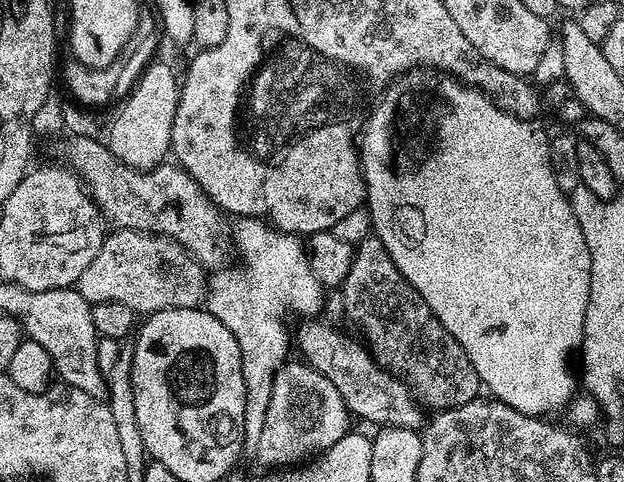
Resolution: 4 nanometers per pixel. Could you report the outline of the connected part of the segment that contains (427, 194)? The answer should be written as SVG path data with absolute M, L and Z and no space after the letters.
M414 70L406 72L403 76L398 76L388 88L380 93L381 101L377 105L372 105L371 111L365 117L365 123L359 133L359 159L361 161L361 174L365 177L365 198L364 203L367 205L367 211L372 224L372 235L381 239L383 246L387 250L387 254L391 254L391 262L395 262L395 266L403 274L403 278L407 278L407 282L411 282L411 286L423 298L423 302L427 302L427 306L431 306L431 310L435 314L435 318L439 318L439 322L446 328L447 331L455 337L459 342L459 346L463 346L463 350L467 354L467 358L471 362L471 366L475 366L475 370L479 374L482 385L486 389L489 388L496 399L501 400L507 406L511 406L515 410L519 410L528 416L538 418L548 417L548 412L560 413L562 409L568 405L569 401L575 395L573 389L573 380L575 384L575 372L569 369L569 355L576 353L581 347L581 339L583 338L583 322L587 318L587 302L591 294L591 254L587 250L587 238L583 238L583 234L579 230L579 222L575 218L575 210L571 203L570 197L559 186L559 182L553 173L553 164L551 162L551 154L549 153L550 137L545 136L545 132L541 128L536 128L536 123L533 120L520 120L511 114L507 114L503 110L499 110L499 106L495 106L492 102L478 92L475 88L470 88L469 85L461 83L459 80L454 80L448 74L438 74L433 70Z

